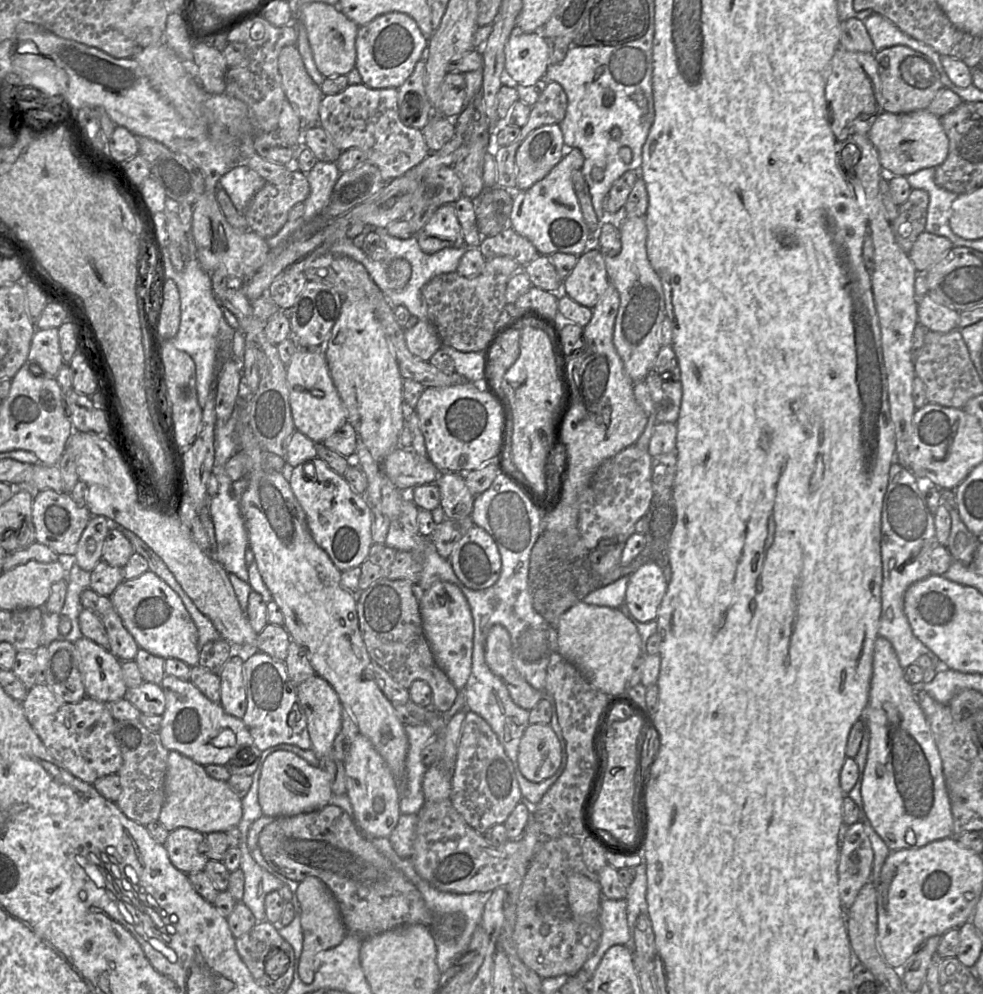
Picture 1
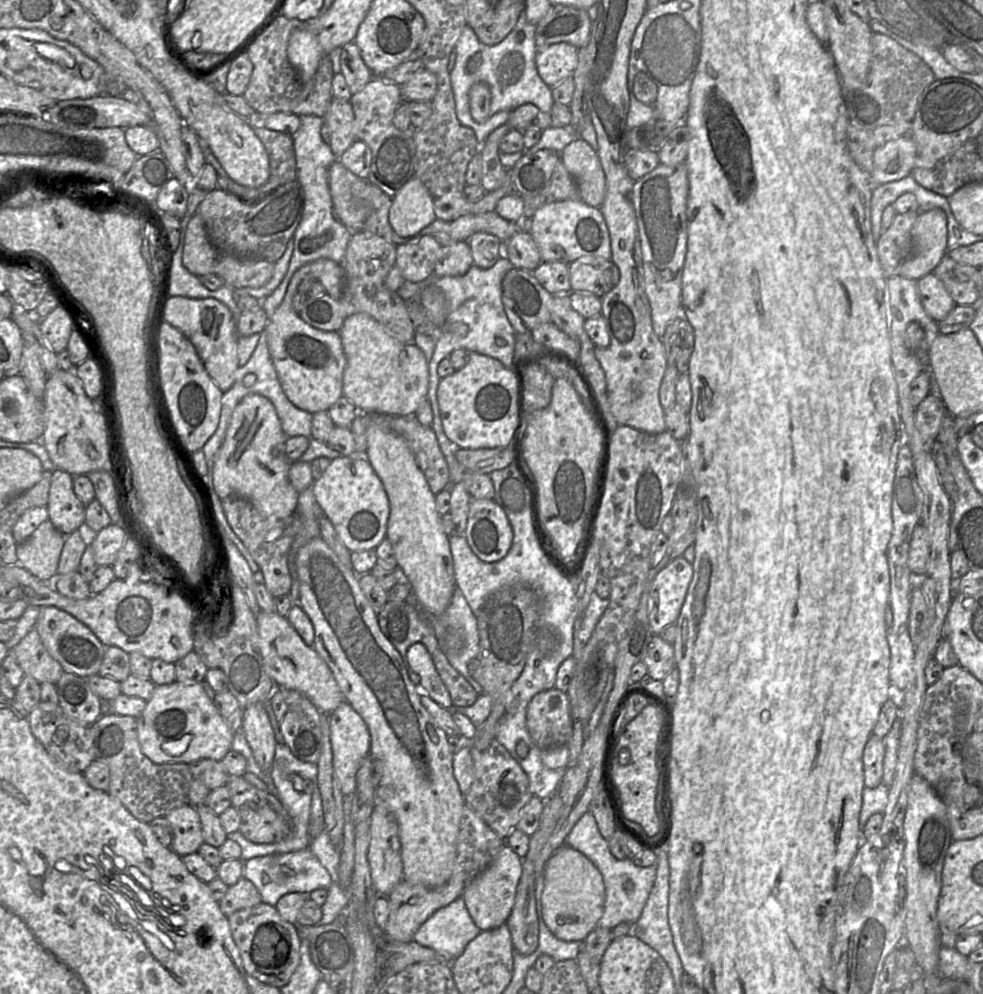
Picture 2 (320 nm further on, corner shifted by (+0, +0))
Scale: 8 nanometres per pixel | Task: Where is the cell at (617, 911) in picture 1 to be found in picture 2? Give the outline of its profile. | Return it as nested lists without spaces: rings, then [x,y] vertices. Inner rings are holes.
[[[588,810],[575,823],[565,844],[584,854],[600,872],[605,887],[603,912],[596,927],[612,929],[622,922],[635,923],[640,917],[656,878],[656,865],[636,866],[632,859],[616,859],[609,850],[608,840],[599,832],[593,814]]]

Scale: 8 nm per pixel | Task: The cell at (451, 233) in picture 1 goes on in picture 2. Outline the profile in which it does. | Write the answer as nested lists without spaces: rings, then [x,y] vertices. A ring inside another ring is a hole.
[[[467,241],[442,246],[441,257],[437,260],[434,275],[437,277],[462,276],[474,265]]]

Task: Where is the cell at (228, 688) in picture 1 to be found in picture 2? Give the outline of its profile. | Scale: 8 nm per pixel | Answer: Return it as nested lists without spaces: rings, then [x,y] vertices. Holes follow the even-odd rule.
[[[255,703],[243,710],[241,730],[261,771],[270,776],[277,743],[263,704]]]

